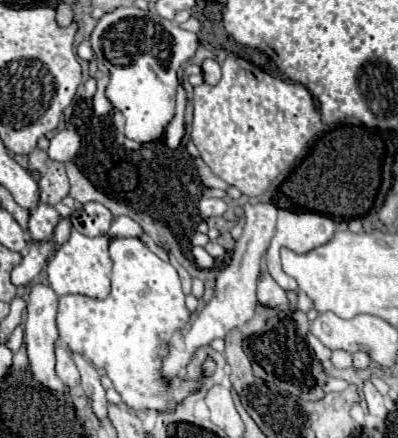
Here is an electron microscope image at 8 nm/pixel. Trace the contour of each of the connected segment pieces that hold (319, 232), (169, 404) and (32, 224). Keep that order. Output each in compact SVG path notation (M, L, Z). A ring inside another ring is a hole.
M281 208L279 210L279 220L277 220L277 232L271 240L271 246L267 250L267 270L269 274L275 278L275 282L285 288L285 290L297 290L297 284L293 282L291 276L287 276L285 272L281 272L281 266L279 266L279 250L285 246L293 252L299 252L299 254L305 254L321 244L325 244L335 232L335 222L325 216L325 214L317 214L317 212L291 212L291 210L285 210Z
M113 238L109 242L109 256L113 260L113 276L111 276L111 294L107 298L95 300L79 294L69 294L59 298L59 312L57 312L59 340L71 352L85 356L97 368L103 368L129 408L173 410L181 398L185 398L187 394L199 388L197 382L181 382L177 388L171 390L165 384L165 380L159 376L161 358L167 354L167 342L169 342L165 330L179 330L179 314L191 314L185 306L185 294L179 274L169 262L159 260L139 238Z
M45 202L37 204L37 208L29 216L29 232L31 232L31 238L33 240L51 238L57 220L59 220L59 212L55 210L55 206L45 204Z

